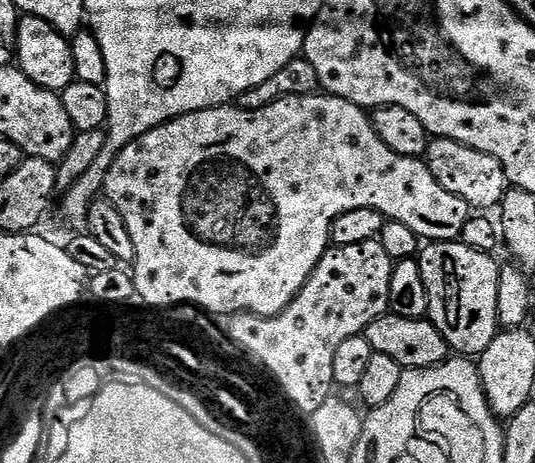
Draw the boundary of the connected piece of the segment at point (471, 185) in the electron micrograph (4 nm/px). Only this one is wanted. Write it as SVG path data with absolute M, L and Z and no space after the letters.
M444 136L432 139L428 143L425 163L433 178L441 182L441 186L445 186L449 194L464 200L471 210L498 209L509 189L503 164L497 158L493 158L493 154L473 150L473 146L465 146Z

